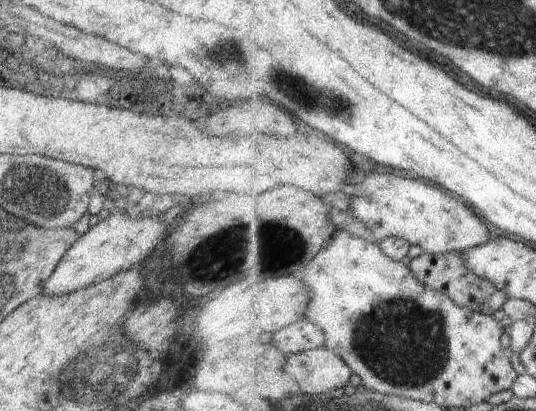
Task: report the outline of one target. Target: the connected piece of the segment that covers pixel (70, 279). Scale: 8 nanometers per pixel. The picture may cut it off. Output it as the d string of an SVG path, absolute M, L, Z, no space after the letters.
M122 211L108 215L87 233L79 235L77 242L65 251L55 272L45 281L41 294L48 297L68 295L140 266L171 229L159 217L132 219Z

